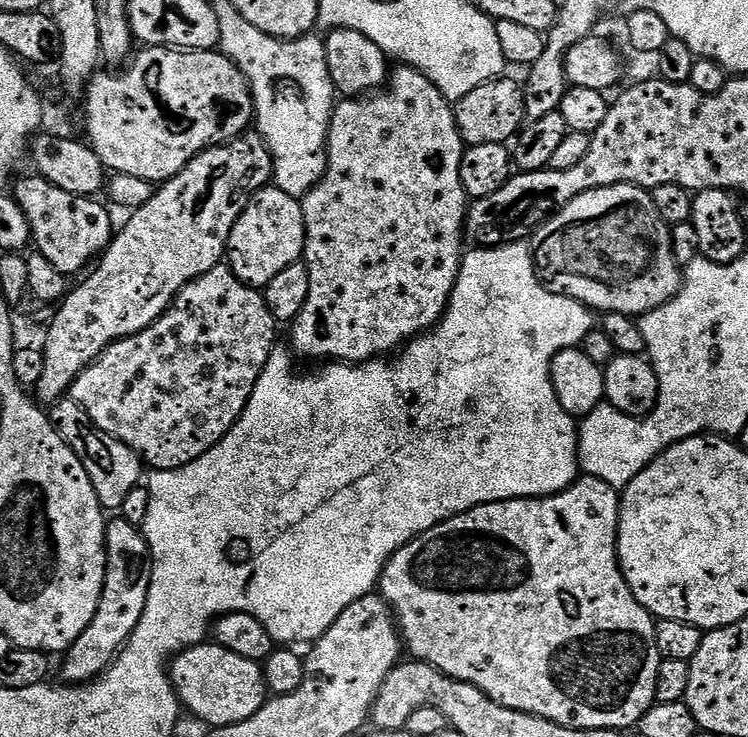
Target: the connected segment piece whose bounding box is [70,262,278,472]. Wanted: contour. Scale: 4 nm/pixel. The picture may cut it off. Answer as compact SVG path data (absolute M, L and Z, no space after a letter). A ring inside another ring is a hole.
M222 262L214 270L202 274L197 280L187 284L176 295L176 299L165 310L164 315L158 317L149 328L114 342L93 364L86 366L82 374L78 374L78 378L72 383L70 399L78 402L78 406L82 406L82 410L86 410L92 421L102 430L106 430L106 434L117 436L123 444L130 446L130 450L137 452L147 467L149 464L149 469L169 472L193 464L198 458L202 458L202 454L209 452L239 422L240 415L244 413L244 407L248 405L250 394L258 382L258 374L262 374L262 366L266 366L266 358L270 358L273 348L277 347L276 328L278 328L278 321L270 314L264 301L263 291L243 284L227 263Z

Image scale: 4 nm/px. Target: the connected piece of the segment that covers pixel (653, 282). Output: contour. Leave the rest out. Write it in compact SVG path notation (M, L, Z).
M615 184L586 190L586 194L578 194L565 208L549 216L552 217L535 229L530 240L536 275L548 291L569 296L600 314L617 312L633 318L645 316L676 296L682 268L676 264L672 249L672 228L659 217L649 189Z

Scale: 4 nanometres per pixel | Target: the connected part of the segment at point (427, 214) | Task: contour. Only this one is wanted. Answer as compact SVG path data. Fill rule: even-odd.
M400 66L397 69L397 72L395 69L389 75L386 86L379 90L359 98L344 98L337 103L332 112L328 131L328 165L324 171L324 177L300 200L304 215L302 260L307 264L310 274L310 294L306 298L306 306L302 306L302 310L291 325L293 328L290 348L297 357L305 356L308 360L320 360L316 362L341 364L362 364L366 360L387 357L408 341L432 331L444 317L452 297L452 291L460 273L462 249L465 247L463 244L466 244L466 221L470 203L470 197L464 193L460 177L466 145L464 139L458 134L456 113L450 101L417 68Z

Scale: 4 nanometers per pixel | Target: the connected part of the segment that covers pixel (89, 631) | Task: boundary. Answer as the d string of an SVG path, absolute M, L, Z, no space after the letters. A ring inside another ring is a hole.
M122 518L109 519L104 530L104 549L106 550L106 578L104 589L98 602L98 610L94 610L94 618L90 626L68 647L64 660L64 676L69 685L87 684L105 672L116 655L124 649L124 643L134 634L134 626L138 626L138 618L142 618L142 610L146 610L146 594L150 590L152 577L152 551L146 542L143 531L137 525L126 522Z

